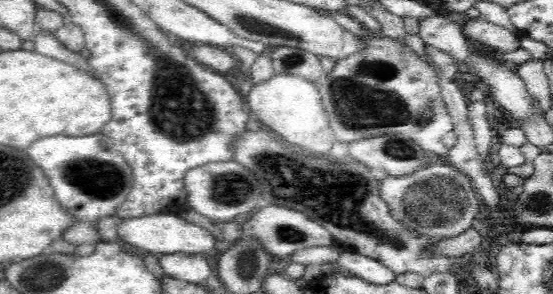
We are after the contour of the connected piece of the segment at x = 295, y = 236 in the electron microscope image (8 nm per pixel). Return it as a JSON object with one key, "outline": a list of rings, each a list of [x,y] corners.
{"outline":[[[269,204],[258,205],[255,214],[241,224],[241,232],[243,235],[254,235],[260,239],[260,244],[272,258],[275,258],[276,263],[301,250],[317,246],[332,246],[335,243],[333,235],[308,215],[298,210],[291,210],[289,207]]]}

